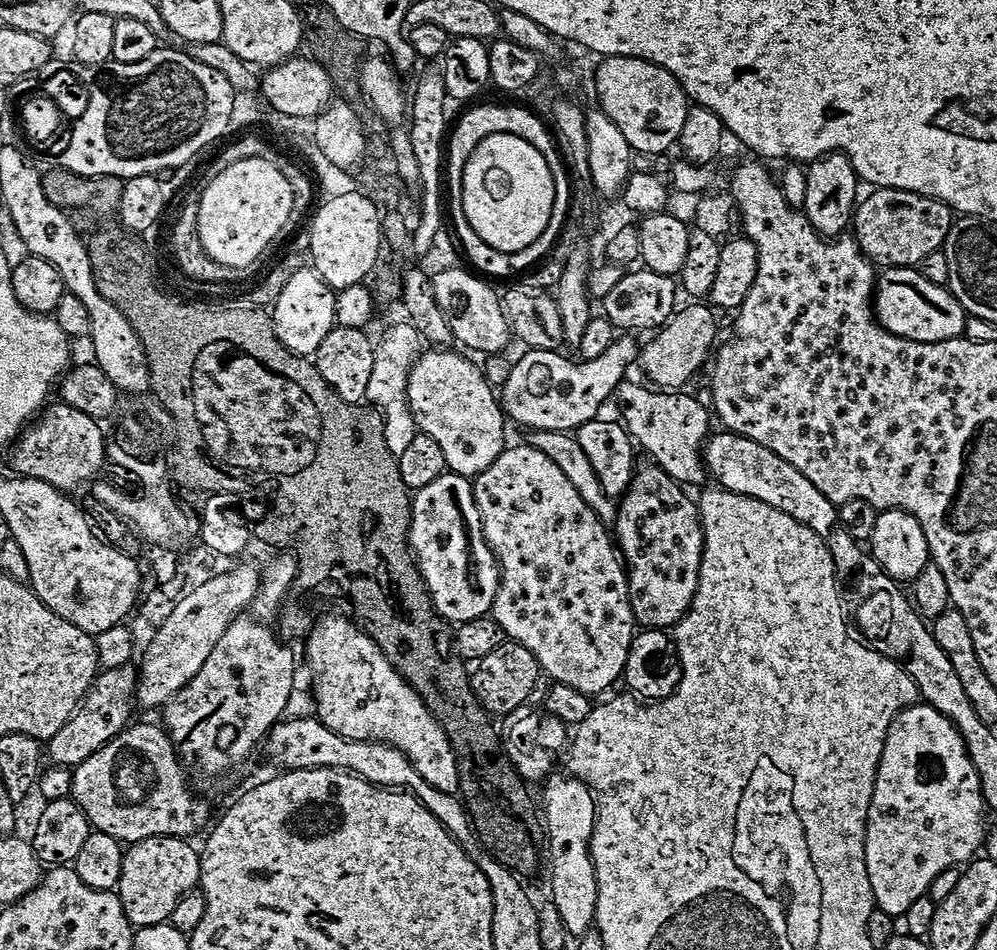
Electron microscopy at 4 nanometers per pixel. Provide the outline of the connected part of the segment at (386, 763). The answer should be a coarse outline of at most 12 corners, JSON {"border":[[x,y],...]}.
{"border":[[284,718],[262,744],[276,770],[339,768],[388,796],[431,786],[396,748]]}

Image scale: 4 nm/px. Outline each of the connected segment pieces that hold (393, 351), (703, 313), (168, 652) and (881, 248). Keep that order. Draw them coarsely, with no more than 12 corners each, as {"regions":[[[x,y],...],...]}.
{"regions":[[[414,326],[381,335],[367,403],[398,458],[418,444],[407,402],[422,350]],[[681,307],[638,354],[651,385],[680,390],[717,345],[717,313]],[[255,567],[213,575],[158,628],[138,700],[163,709],[261,595]],[[882,188],[854,213],[854,239],[881,269],[941,251],[954,213]]]}

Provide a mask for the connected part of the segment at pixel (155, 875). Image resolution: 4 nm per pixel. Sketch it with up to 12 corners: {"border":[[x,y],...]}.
{"border":[[162,836],[131,845],[121,900],[133,929],[171,921],[201,853]]}

